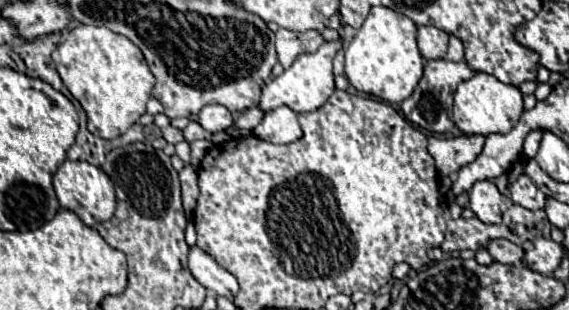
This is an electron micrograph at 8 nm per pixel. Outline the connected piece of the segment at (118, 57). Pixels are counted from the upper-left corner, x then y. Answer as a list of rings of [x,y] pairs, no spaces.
[[[78,25],[68,33],[66,41],[56,47],[52,59],[62,83],[86,111],[88,131],[92,135],[116,139],[146,113],[146,101],[150,99],[156,79],[142,51],[128,37],[112,33],[108,27]]]

